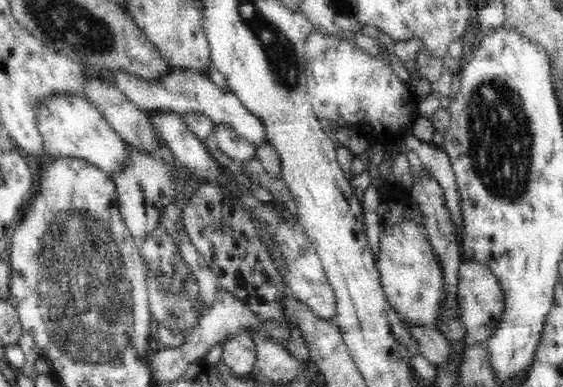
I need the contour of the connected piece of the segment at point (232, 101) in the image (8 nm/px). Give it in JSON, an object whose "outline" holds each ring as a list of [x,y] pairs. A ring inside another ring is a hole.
{"outline":[[[174,69],[173,73],[165,75],[155,83],[144,83],[132,75],[117,73],[113,75],[115,85],[123,92],[141,111],[172,112],[187,114],[199,112],[209,117],[214,124],[223,124],[231,128],[239,137],[247,140],[251,145],[258,146],[265,142],[266,131],[258,117],[255,117],[231,91],[223,91],[205,75],[200,75],[193,69]]]}

